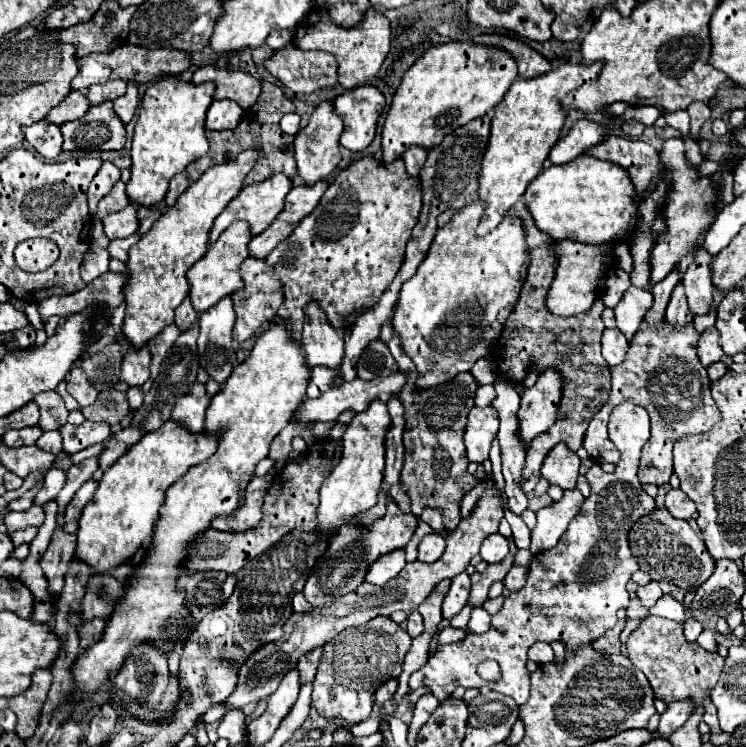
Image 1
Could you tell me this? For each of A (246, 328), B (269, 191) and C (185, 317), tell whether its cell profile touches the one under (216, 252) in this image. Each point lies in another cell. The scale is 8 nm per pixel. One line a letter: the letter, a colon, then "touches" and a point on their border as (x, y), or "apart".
A: touches (241, 278)
B: touches (229, 226)
C: touches (192, 305)

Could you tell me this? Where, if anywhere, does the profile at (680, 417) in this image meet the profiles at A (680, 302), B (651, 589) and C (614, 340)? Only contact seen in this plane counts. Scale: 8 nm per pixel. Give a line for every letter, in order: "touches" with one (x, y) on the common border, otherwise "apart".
A: touches (677, 325)
B: apart
C: touches (625, 357)

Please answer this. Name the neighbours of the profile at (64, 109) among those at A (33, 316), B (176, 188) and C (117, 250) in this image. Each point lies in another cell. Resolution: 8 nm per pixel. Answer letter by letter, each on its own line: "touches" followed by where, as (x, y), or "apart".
A: apart
B: apart
C: apart

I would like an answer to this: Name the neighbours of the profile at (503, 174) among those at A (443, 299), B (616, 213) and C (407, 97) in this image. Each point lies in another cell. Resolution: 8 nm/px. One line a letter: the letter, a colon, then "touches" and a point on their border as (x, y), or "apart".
A: touches (481, 217)
B: touches (532, 180)
C: touches (505, 94)

